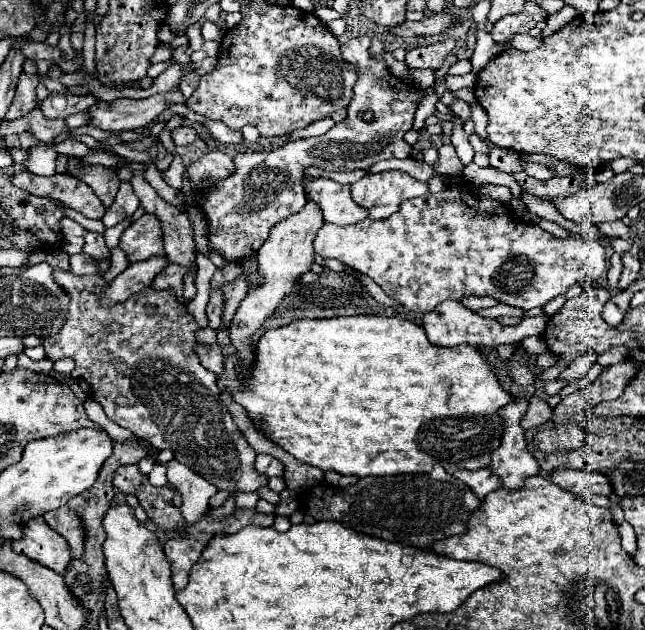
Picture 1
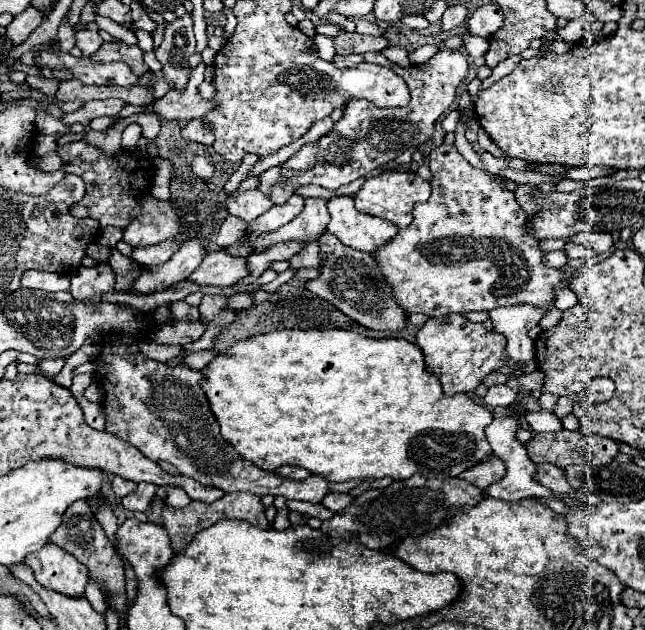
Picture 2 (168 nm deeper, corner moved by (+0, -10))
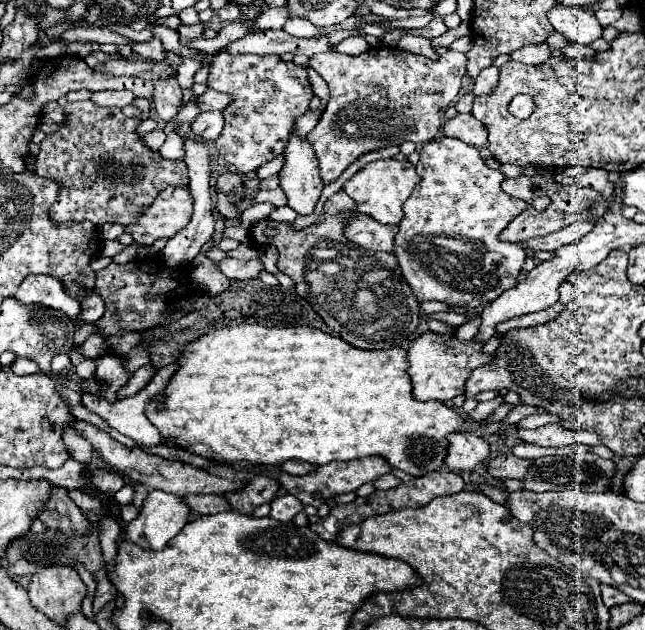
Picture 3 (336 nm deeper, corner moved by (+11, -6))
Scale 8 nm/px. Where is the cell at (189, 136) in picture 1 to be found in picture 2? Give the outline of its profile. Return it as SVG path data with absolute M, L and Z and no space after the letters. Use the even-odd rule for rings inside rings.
M190 120L182 128L182 138L186 138L188 142L204 144L204 146L212 146L214 144L214 134L200 120Z

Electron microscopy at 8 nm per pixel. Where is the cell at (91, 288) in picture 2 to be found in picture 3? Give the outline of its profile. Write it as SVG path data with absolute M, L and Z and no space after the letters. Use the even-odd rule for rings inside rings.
M89 292L89 296L85 296L85 300L81 302L81 312L75 320L75 328L81 328L83 324L97 322L103 316L103 312L105 312L105 306L103 306L99 294Z

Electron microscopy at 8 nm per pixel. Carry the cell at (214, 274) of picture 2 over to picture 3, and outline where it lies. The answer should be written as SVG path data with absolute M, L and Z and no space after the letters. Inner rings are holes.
M225 258L221 262L217 262L219 270L233 282L233 280L251 280L251 278L259 278L259 274L265 270L263 262L259 258L255 260L233 260L233 258Z

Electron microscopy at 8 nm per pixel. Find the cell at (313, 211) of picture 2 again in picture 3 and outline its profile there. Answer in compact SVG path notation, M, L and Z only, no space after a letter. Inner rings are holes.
M295 130L289 136L283 156L285 166L279 172L279 188L285 192L287 204L297 214L307 216L313 212L323 190L317 156L313 156L313 146L309 146L307 138L297 136Z

